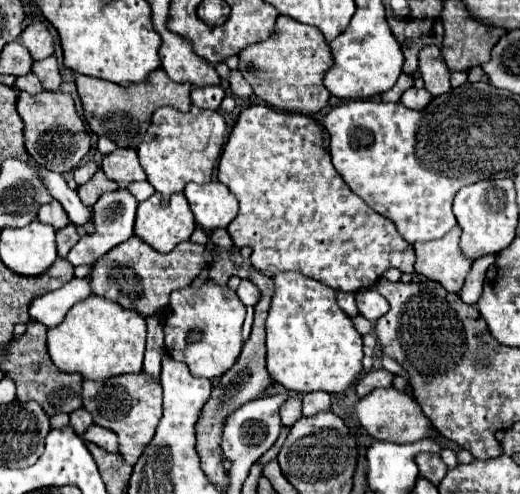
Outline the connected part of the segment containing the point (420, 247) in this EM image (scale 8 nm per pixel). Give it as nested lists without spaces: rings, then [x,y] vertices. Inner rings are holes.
[[[454,227],[440,239],[414,243],[416,273],[424,275],[426,279],[438,281],[450,293],[458,293],[462,289],[466,273],[472,267],[472,263],[460,255],[460,233],[462,231]]]

